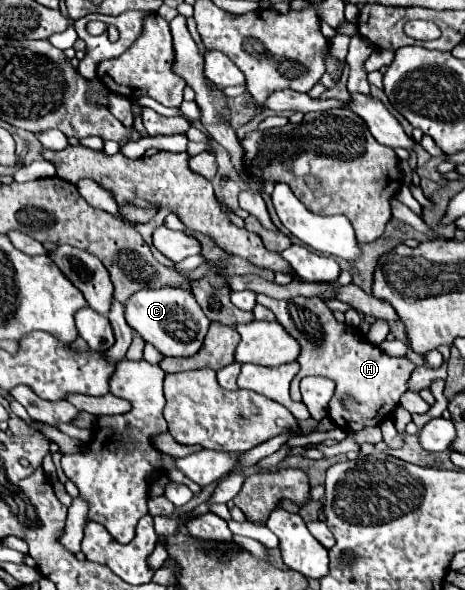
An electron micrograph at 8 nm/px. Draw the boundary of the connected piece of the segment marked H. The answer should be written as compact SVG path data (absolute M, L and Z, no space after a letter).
M257 295L257 303L265 305L267 309L271 309L277 317L277 321L301 343L301 355L297 359L297 363L301 365L301 371L297 373L297 377L291 383L291 397L295 401L301 401L301 393L299 393L299 381L305 375L321 375L327 377L331 381L335 381L335 395L329 401L329 417L333 419L333 423L345 431L357 431L363 429L367 425L379 425L381 421L389 419L393 415L393 411L399 405L401 395L407 391L407 379L411 375L411 371L415 369L415 365L405 359L405 357L389 357L387 353L383 353L377 345L363 341L359 331L351 329L345 323L337 323L337 319L333 317L333 313L325 307L325 303L319 297L297 297L297 299L271 299L267 295Z

